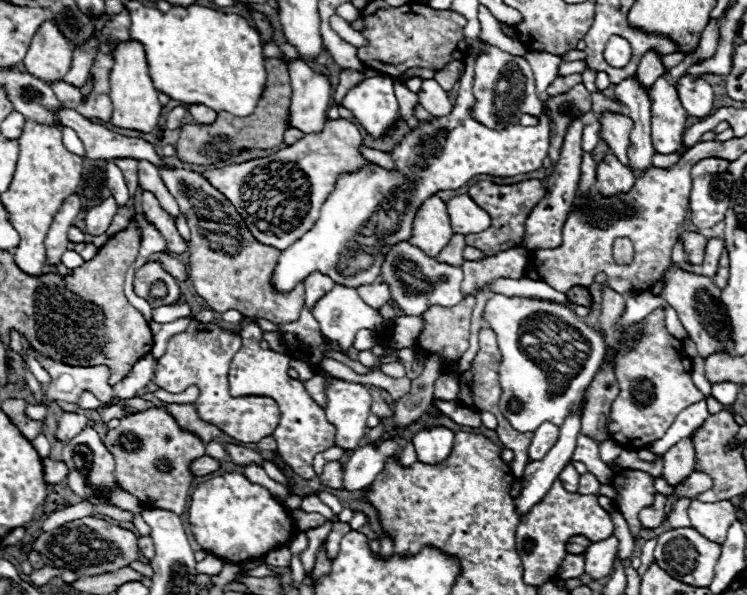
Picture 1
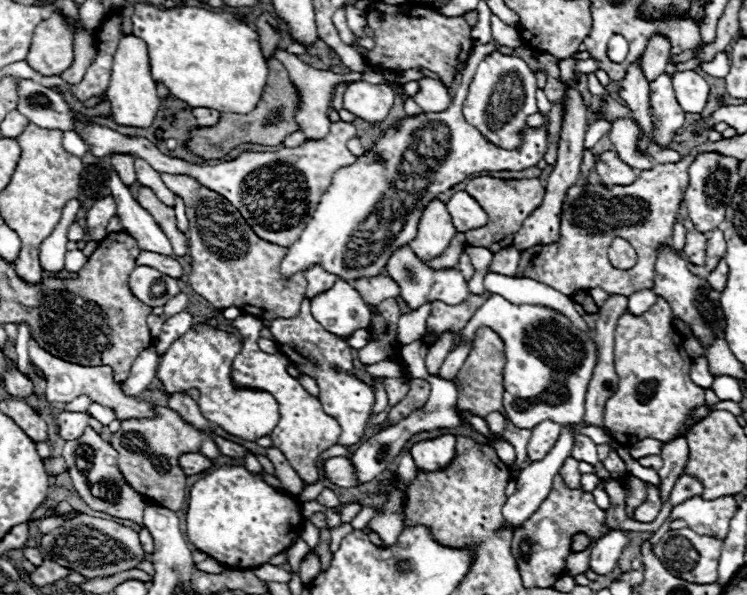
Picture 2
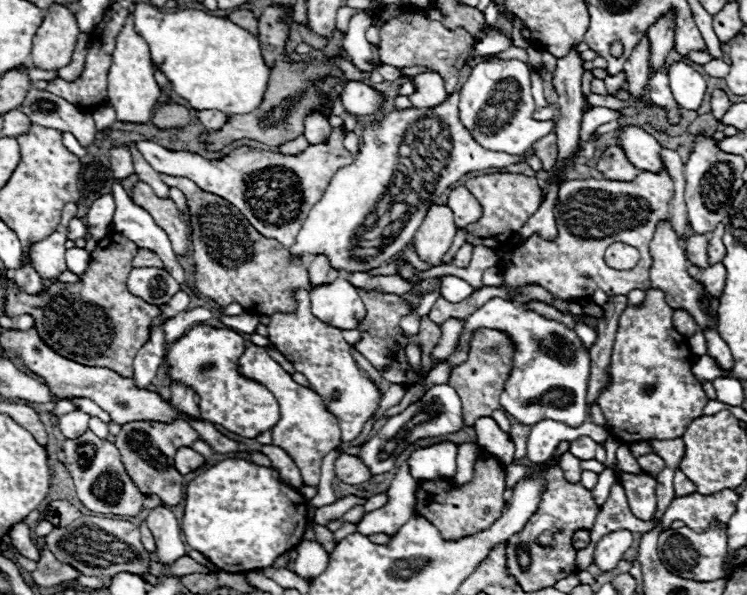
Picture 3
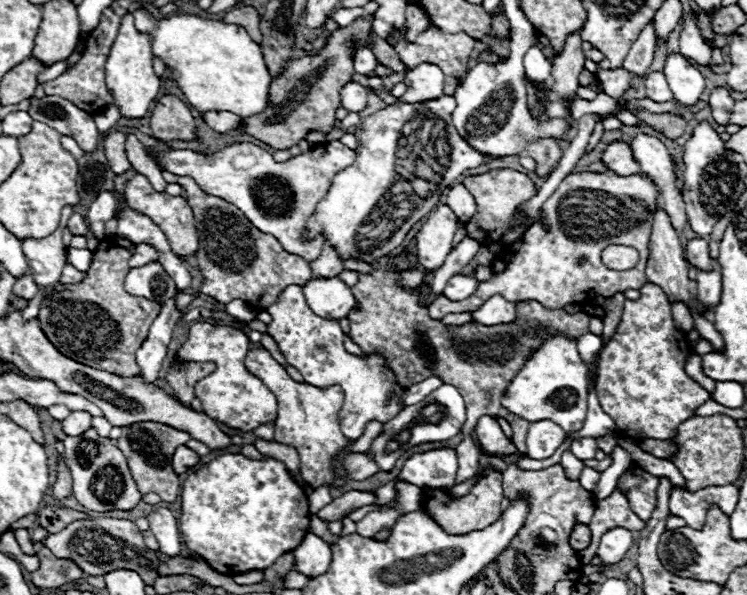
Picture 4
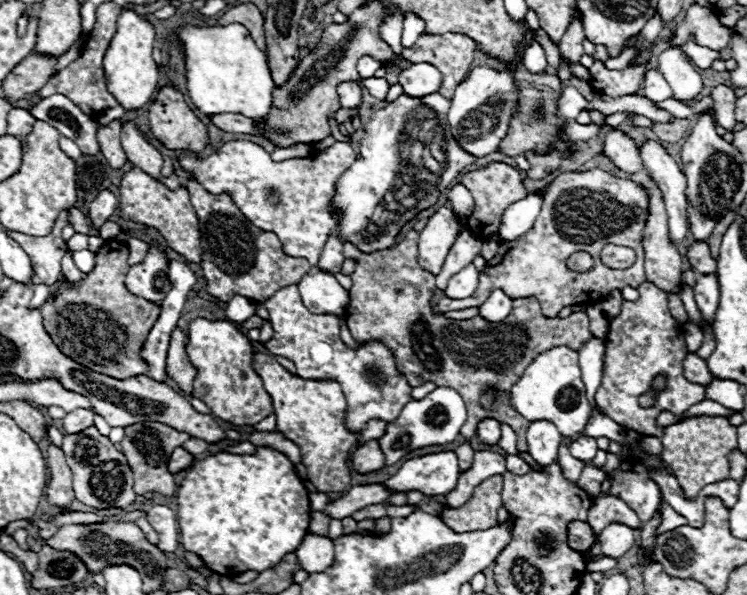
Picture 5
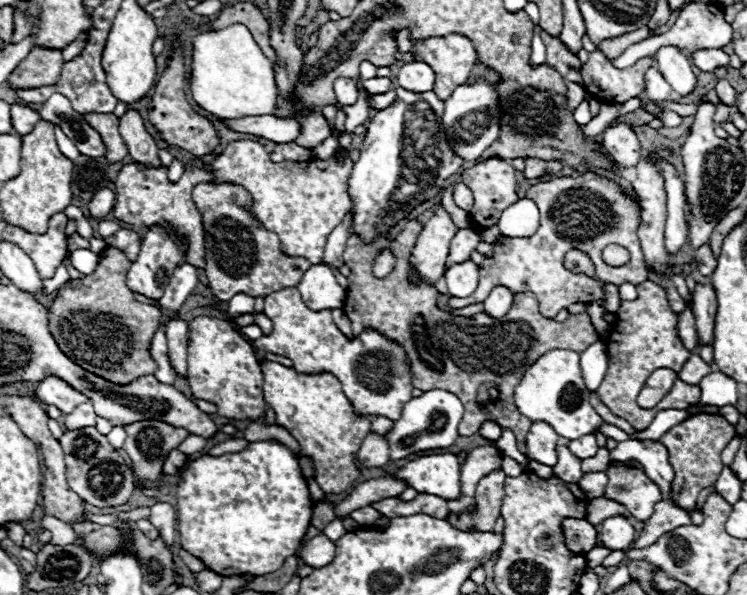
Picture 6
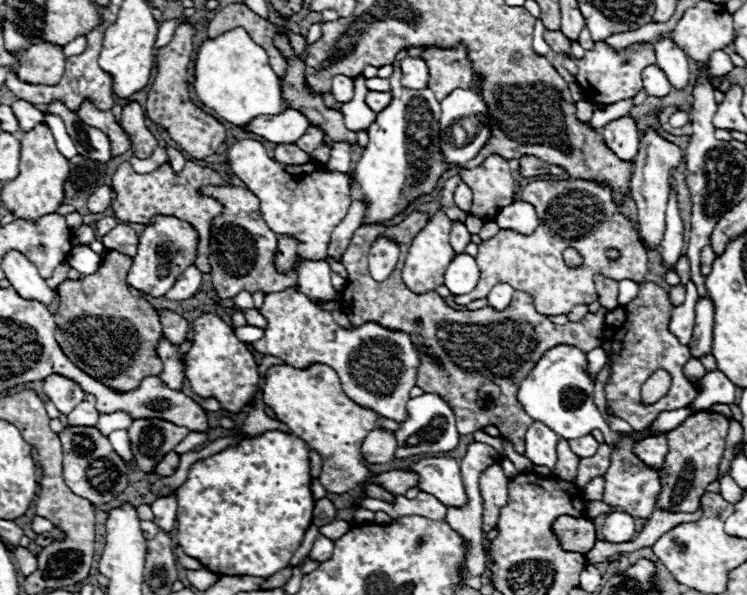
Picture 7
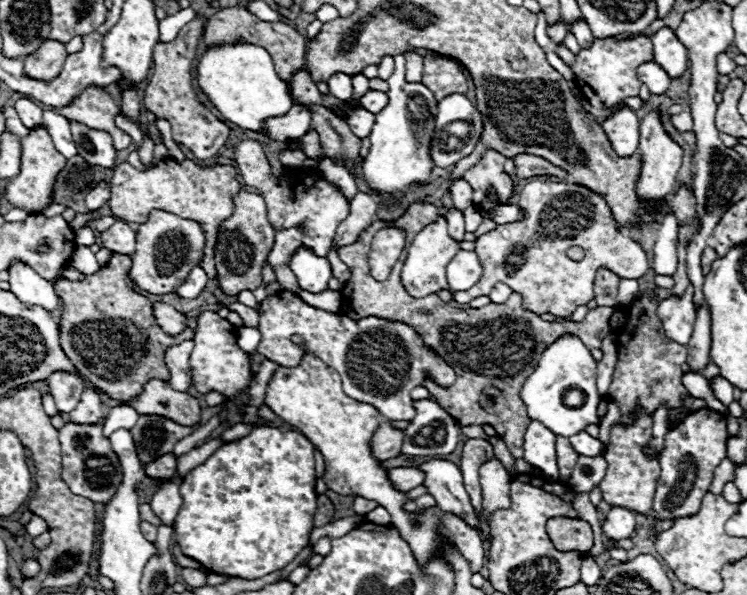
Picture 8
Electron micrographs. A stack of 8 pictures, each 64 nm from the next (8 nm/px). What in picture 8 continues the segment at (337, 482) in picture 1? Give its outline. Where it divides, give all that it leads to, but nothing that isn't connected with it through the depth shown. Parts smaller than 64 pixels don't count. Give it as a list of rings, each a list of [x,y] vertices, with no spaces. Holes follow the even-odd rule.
[[[382,422],[370,440],[372,456],[380,462],[396,458],[400,454],[400,446],[402,446],[402,430],[394,430],[388,422]]]

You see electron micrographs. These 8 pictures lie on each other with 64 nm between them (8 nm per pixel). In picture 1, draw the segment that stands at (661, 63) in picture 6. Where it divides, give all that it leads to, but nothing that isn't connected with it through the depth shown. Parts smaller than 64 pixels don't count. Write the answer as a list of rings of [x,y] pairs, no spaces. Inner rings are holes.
[[[682,76],[676,84],[684,110],[694,118],[706,118],[714,106],[714,92],[708,82],[698,76]]]

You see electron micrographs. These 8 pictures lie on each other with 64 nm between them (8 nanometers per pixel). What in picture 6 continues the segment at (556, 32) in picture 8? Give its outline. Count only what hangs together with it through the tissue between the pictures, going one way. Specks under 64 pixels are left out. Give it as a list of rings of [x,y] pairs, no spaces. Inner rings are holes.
[[[542,30],[542,34],[540,34],[540,38],[542,38],[544,46],[546,46],[546,56],[548,56],[546,63],[549,66],[551,66],[552,61],[553,64],[557,64],[559,61],[561,61],[565,63],[566,66],[570,66],[570,68],[580,70],[582,62],[580,62],[580,60],[578,60],[574,54],[566,52],[566,46],[560,42],[560,38],[550,38],[550,34],[546,34],[544,30]]]

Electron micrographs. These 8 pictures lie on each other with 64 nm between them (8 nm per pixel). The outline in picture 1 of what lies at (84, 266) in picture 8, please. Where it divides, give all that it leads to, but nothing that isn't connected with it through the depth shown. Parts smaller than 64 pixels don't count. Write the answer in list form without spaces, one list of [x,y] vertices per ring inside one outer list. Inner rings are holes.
[[[66,250],[66,252],[62,254],[62,264],[64,264],[66,268],[70,268],[70,270],[78,268],[82,262],[84,262],[84,260],[82,260],[82,258],[80,258],[80,254],[78,254],[78,252],[74,252],[74,250]]]

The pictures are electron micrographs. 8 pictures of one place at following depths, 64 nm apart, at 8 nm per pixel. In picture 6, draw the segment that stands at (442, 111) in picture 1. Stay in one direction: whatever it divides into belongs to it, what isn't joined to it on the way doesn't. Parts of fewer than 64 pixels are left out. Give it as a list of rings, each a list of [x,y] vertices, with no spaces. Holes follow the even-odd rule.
[[[416,60],[410,62],[410,64],[404,64],[400,68],[400,74],[398,74],[398,84],[402,88],[406,88],[408,92],[426,92],[426,90],[432,90],[434,82],[436,82],[434,70],[428,64],[416,62]]]

